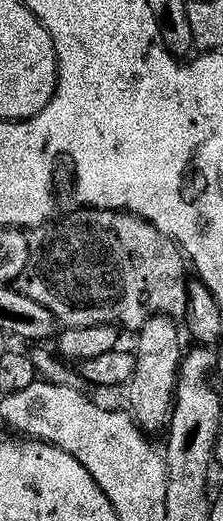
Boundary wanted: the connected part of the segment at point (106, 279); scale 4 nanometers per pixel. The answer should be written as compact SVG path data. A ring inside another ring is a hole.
M113 209L79 210L63 221L47 224L30 237L28 267L20 278L22 293L40 303L40 307L48 307L55 322L67 329L119 325L126 331L141 331L156 316L185 318L190 294L186 281L188 261L178 244L142 217Z

